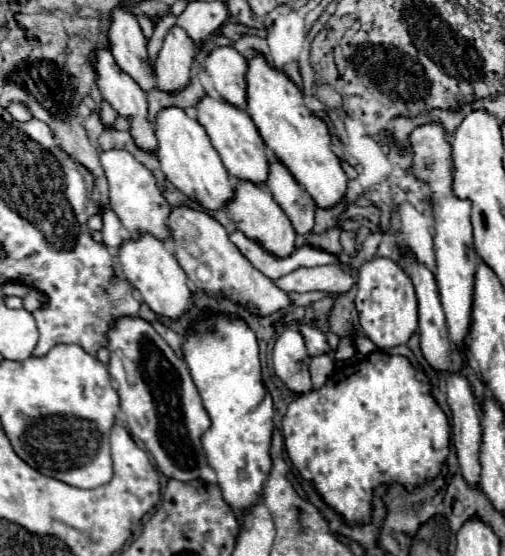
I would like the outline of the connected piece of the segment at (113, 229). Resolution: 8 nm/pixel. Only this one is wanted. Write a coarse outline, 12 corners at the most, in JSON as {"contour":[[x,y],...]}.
{"contour":[[103,210],[103,242],[117,250],[123,244],[121,222]]}

